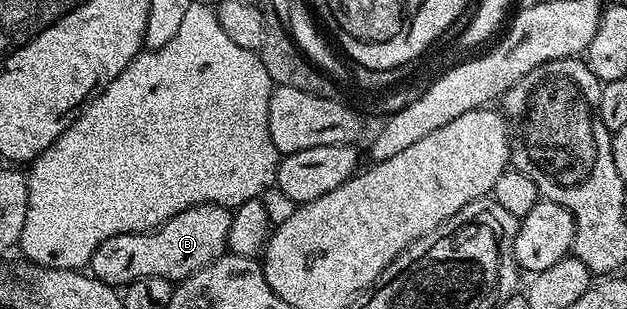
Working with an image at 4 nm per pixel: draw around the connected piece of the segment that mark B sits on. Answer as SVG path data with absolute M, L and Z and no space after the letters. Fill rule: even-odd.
M194 205L177 215L173 215L159 226L145 233L126 233L105 239L97 251L93 251L89 272L92 277L112 287L128 285L133 279L141 279L145 275L161 275L161 279L169 279L172 283L184 281L189 275L201 271L209 263L224 256L228 252L229 223L232 210L226 205Z

